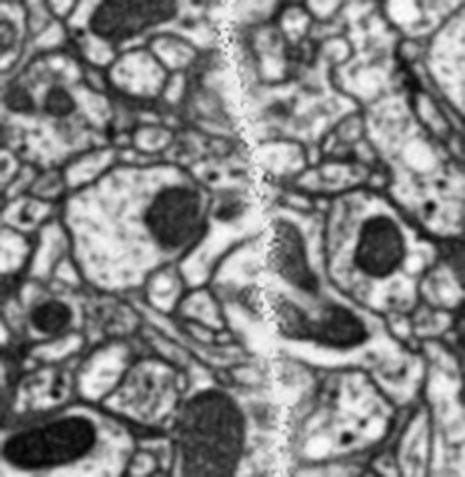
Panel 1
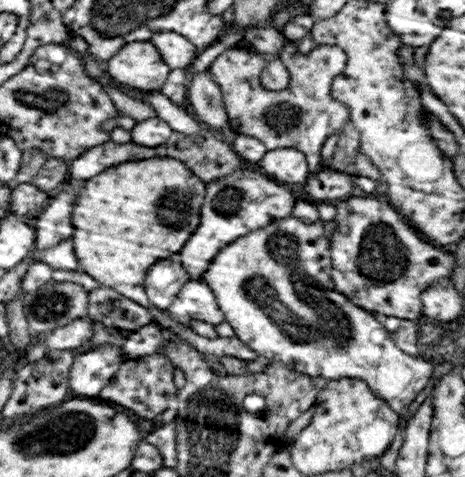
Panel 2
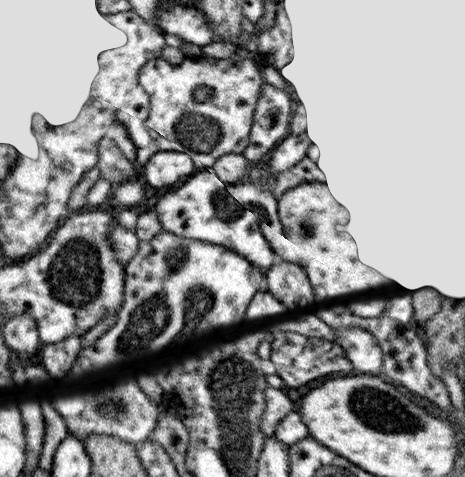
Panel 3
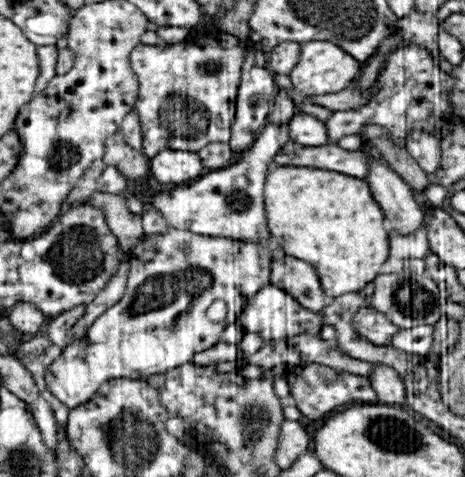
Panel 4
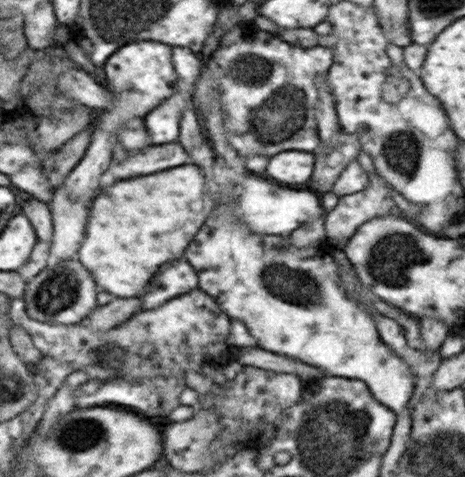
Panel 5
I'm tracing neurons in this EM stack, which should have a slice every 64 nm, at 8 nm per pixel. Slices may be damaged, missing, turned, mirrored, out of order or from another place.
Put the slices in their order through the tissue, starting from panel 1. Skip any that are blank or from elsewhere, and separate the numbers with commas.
1, 2, 3, 4, 5

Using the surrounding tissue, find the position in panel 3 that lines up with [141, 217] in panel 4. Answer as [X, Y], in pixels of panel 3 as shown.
[134, 228]

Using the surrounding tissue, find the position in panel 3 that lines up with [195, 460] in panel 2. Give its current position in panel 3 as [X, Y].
[248, 424]

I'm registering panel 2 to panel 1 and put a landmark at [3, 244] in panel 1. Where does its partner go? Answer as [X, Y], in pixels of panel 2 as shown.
[3, 236]

